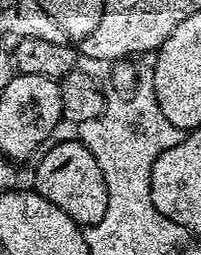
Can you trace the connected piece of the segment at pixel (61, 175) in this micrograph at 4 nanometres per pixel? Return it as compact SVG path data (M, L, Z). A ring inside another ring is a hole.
M61 139L52 149L43 149L36 162L34 188L42 198L54 202L54 206L58 206L58 210L65 212L75 224L89 226L98 223L106 211L106 182L94 154L80 139Z

